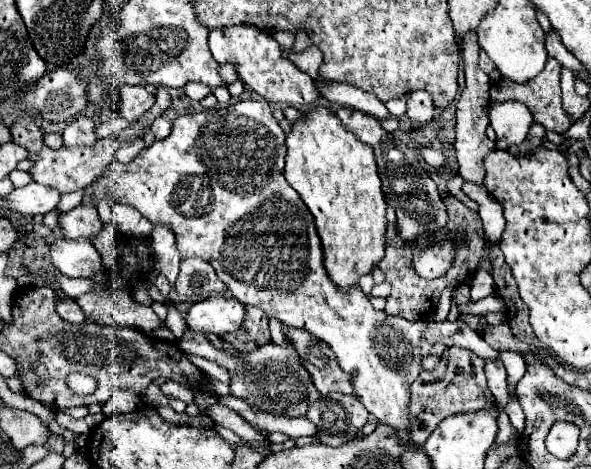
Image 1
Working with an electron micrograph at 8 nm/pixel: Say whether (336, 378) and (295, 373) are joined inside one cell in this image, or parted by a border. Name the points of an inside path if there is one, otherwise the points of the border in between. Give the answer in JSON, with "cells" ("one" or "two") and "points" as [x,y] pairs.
{"cells":"two","points":[[290,344],[294,346],[299,362],[304,366],[304,369],[308,370],[312,383],[321,396]]}

